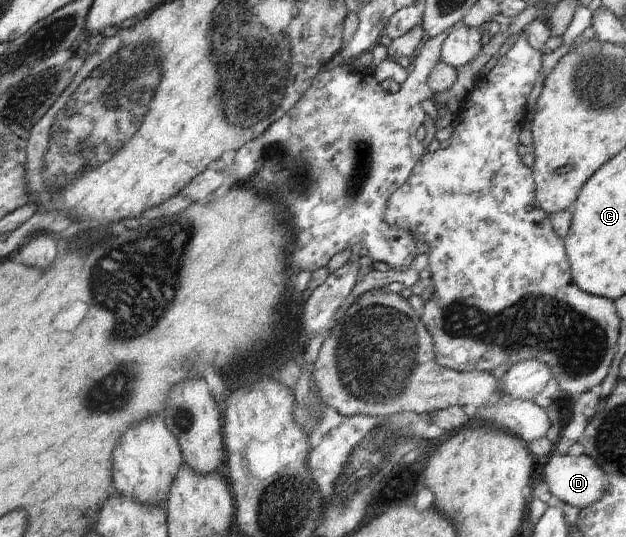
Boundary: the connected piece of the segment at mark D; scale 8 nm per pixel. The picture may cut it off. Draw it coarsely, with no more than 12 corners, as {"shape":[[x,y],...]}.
{"shape":[[583,453],[549,454],[542,482],[560,504],[583,508],[606,491]]}

